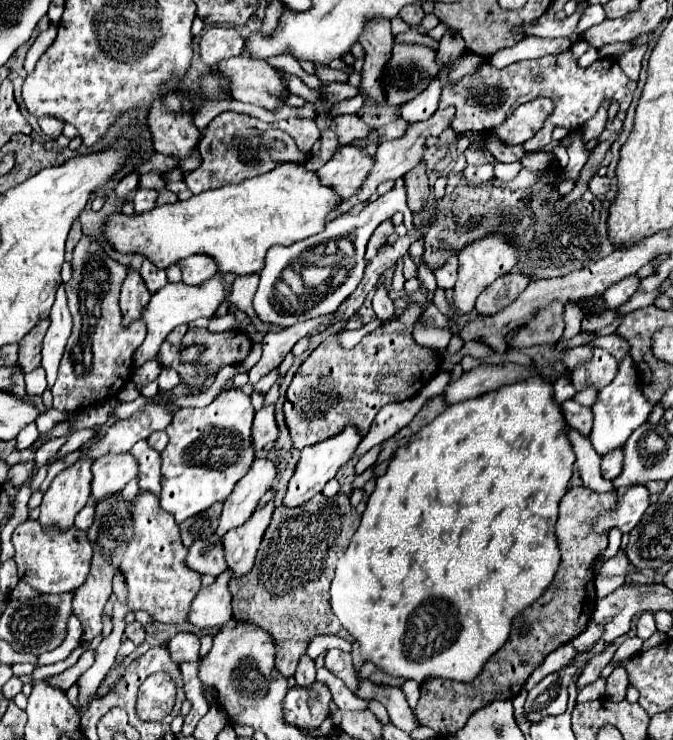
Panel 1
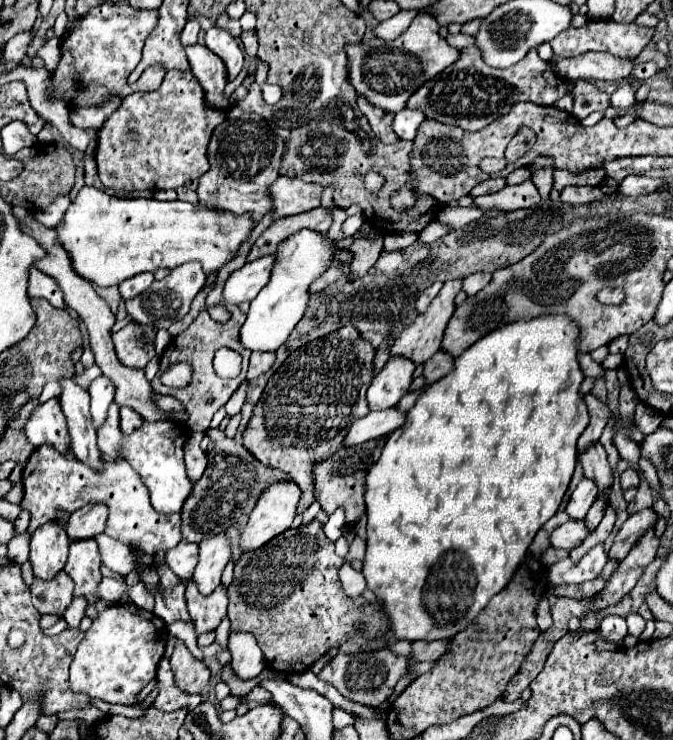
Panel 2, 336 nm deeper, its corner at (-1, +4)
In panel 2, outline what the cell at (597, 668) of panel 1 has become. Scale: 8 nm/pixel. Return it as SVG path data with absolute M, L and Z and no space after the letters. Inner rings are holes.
M609 615L599 625L599 635L605 637L609 643L619 643L627 635L627 623L623 617Z

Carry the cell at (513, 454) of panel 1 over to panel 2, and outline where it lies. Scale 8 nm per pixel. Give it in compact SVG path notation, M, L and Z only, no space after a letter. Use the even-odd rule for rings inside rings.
M537 317L537 319L531 319L531 321L517 321L513 325L505 325L485 337L481 337L481 341L477 341L477 345L471 345L461 357L455 359L455 369L445 375L443 379L435 381L421 397L419 401L415 403L415 407L409 411L407 415L407 421L403 427L399 427L393 435L389 435L385 447L383 447L383 453L379 457L379 461L369 469L367 473L367 491L365 491L365 507L367 507L367 551L365 551L365 559L363 559L363 575L367 579L367 589L371 593L375 593L377 601L381 603L381 611L385 613L385 617L389 619L391 623L391 633L397 637L397 639L405 639L405 641L437 641L437 639L449 639L453 635L457 635L459 631L465 631L475 619L477 615L485 609L485 605L491 601L493 595L497 595L501 589L505 589L505 585L511 581L513 573L517 571L517 567L521 565L521 561L525 559L525 553L535 537L535 533L557 513L561 501L563 501L563 495L569 487L569 481L571 481L571 475L575 471L575 465L577 465L577 439L579 435L583 433L583 429L587 427L587 421L589 421L589 413L587 413L587 407L581 399L581 393L579 393L579 385L583 381L583 373L579 369L579 363L577 363L577 347L575 347L575 337L577 337L577 325L573 325L573 321L567 321L567 317Z

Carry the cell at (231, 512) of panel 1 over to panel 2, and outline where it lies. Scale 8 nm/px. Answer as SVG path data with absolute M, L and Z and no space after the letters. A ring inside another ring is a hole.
M217 533L217 537L207 537L199 543L199 563L195 567L193 579L203 595L209 595L221 583L221 573L229 559L231 541L227 533Z

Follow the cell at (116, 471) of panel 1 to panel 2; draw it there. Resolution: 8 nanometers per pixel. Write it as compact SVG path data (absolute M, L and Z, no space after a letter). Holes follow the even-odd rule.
M85 505L85 509L77 509L77 513L71 513L69 523L65 527L69 539L89 539L97 533L103 533L105 521L107 521L107 509L105 505Z

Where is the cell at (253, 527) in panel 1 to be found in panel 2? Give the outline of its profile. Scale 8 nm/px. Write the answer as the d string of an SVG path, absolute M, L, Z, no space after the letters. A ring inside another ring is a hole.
M193 579L187 583L187 607L197 635L213 631L227 615L227 587L219 585L209 597L201 597Z

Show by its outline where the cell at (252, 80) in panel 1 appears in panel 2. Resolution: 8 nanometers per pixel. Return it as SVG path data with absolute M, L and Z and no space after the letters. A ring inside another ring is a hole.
M199 43L185 47L185 51L191 63L191 71L205 91L205 105L225 111L229 107L229 101L223 97L223 89L229 81L225 63L213 51Z

